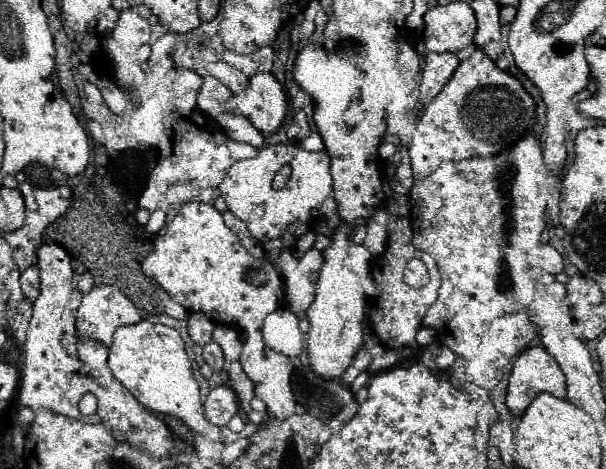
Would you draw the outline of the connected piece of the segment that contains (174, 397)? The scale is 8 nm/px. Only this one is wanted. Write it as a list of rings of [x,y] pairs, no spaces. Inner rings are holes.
[[[151,321],[119,327],[109,347],[107,367],[113,377],[119,379],[143,407],[155,413],[175,415],[197,433],[207,433],[211,427],[199,397],[199,383],[193,375],[191,361],[185,353],[185,343],[177,329]]]

